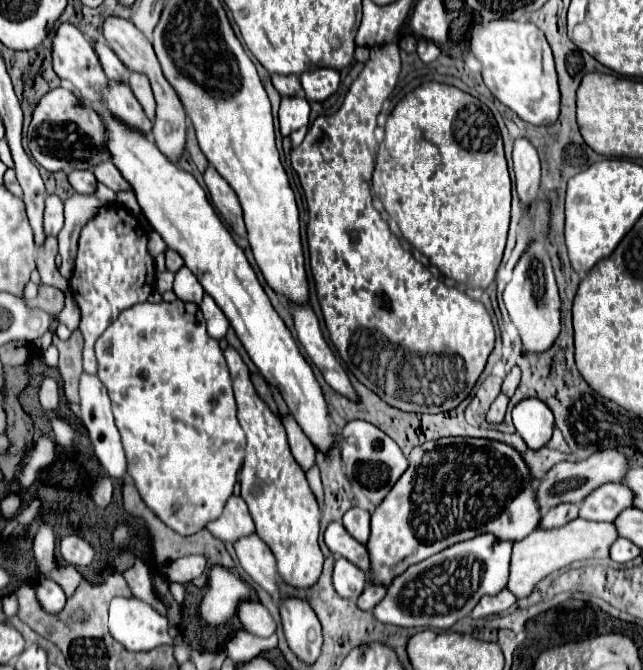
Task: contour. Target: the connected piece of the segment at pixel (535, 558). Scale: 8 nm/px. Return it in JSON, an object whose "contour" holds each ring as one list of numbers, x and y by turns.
{"contour":[[575,518,573,522,553,528,553,530,535,530,527,538,513,544,513,556,509,566,509,582,507,590,513,592,519,600,527,598,537,582,541,582,551,572,569,566,577,560,589,558,609,558,609,546,617,540,615,526,609,522,591,522,583,518]]}

